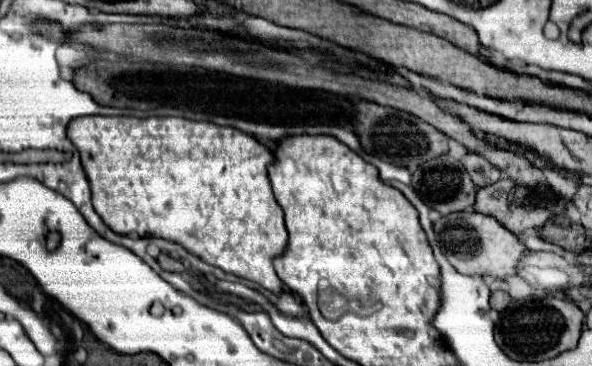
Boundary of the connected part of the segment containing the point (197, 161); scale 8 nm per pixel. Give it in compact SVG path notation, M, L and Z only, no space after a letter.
M89 115L89 117L75 117L71 119L71 123L67 125L67 137L69 141L81 151L81 165L85 169L85 175L89 179L91 185L91 193L93 193L93 207L95 211L101 215L103 223L107 223L107 227L111 227L113 231L121 233L121 235L141 235L141 237L163 237L175 243L181 243L187 251L191 251L193 255L201 257L203 261L221 267L227 273L233 273L237 277L255 281L259 285L263 285L265 289L279 293L281 291L281 279L277 277L271 259L279 253L283 253L285 245L287 245L287 229L283 223L283 211L279 207L279 203L275 203L273 191L271 191L271 183L267 177L267 163L271 163L273 153L269 147L265 147L263 143L259 143L255 137L235 129L235 127L223 127L217 123L209 123L209 121L189 121L183 117L147 117L147 119L139 119L139 117L101 117L101 115Z

